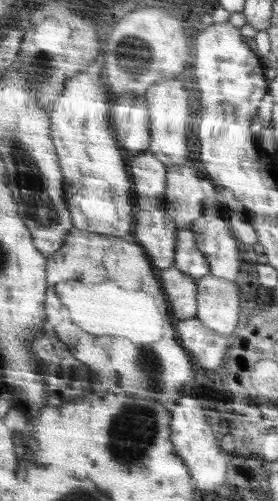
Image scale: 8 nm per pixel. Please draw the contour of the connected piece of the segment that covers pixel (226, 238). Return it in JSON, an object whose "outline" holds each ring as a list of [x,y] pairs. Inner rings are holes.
{"outline":[[[203,217],[192,230],[201,241],[201,249],[212,266],[212,275],[236,281],[241,271],[241,251],[229,224],[221,217]]]}

